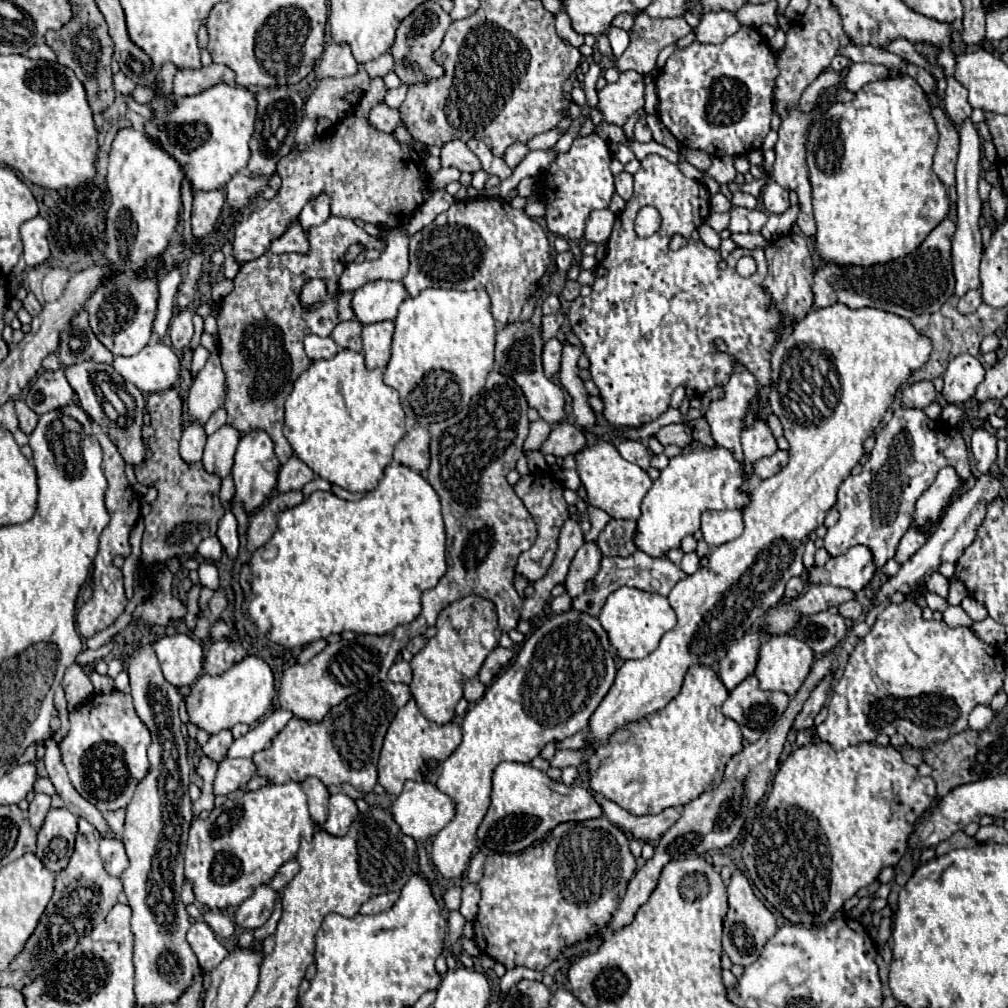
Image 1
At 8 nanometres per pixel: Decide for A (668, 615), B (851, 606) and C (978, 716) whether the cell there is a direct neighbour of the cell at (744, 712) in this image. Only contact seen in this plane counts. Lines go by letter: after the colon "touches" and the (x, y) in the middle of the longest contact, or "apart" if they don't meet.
A: apart
B: apart
C: apart

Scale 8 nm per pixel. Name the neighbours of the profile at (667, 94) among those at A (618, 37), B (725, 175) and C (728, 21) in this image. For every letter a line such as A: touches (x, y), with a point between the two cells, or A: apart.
A: apart
B: touches (722, 157)
C: touches (721, 41)

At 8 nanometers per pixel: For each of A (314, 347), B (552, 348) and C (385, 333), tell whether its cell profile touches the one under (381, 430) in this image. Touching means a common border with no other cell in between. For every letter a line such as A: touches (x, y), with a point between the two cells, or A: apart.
A: touches (328, 358)
B: apart
C: touches (366, 366)

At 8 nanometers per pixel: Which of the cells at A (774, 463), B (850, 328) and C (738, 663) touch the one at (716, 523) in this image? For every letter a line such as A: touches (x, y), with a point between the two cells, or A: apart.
A: apart
B: touches (738, 536)
C: apart

